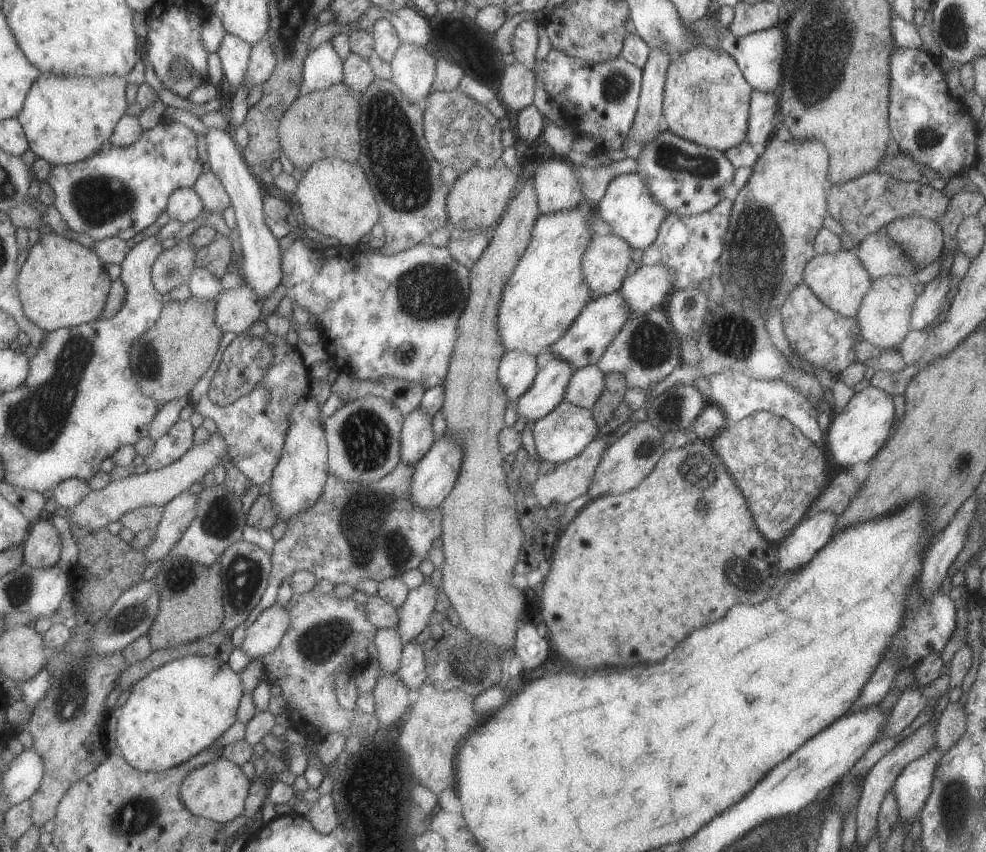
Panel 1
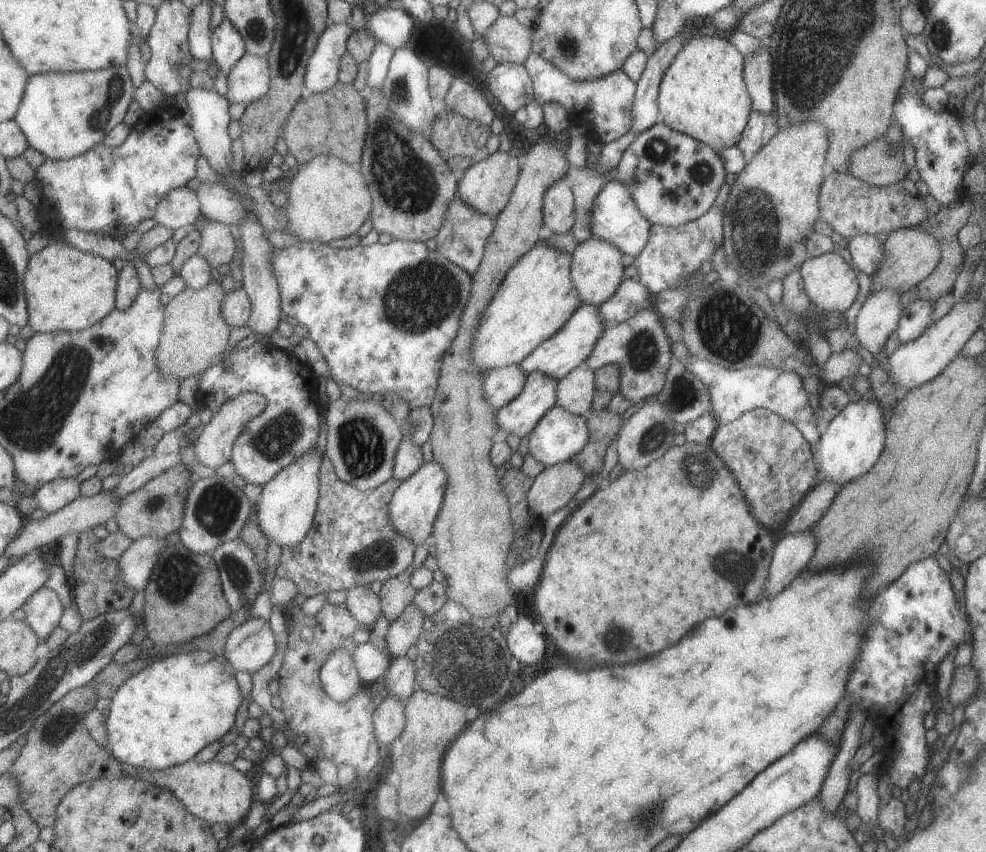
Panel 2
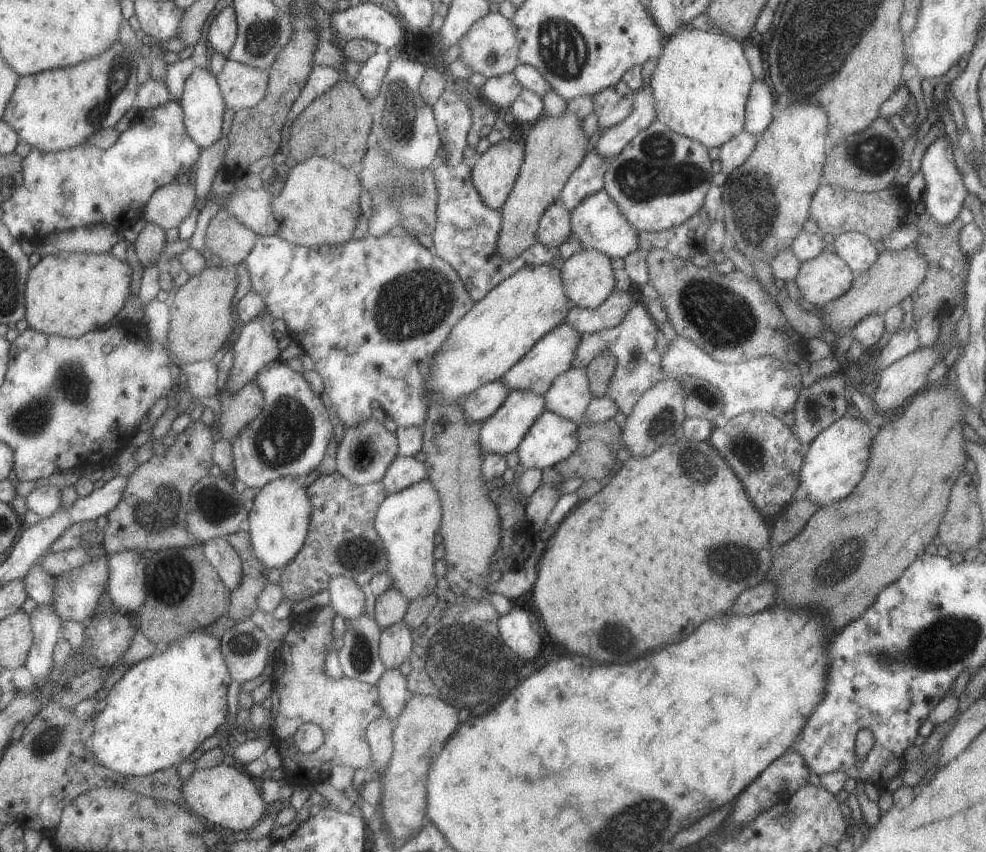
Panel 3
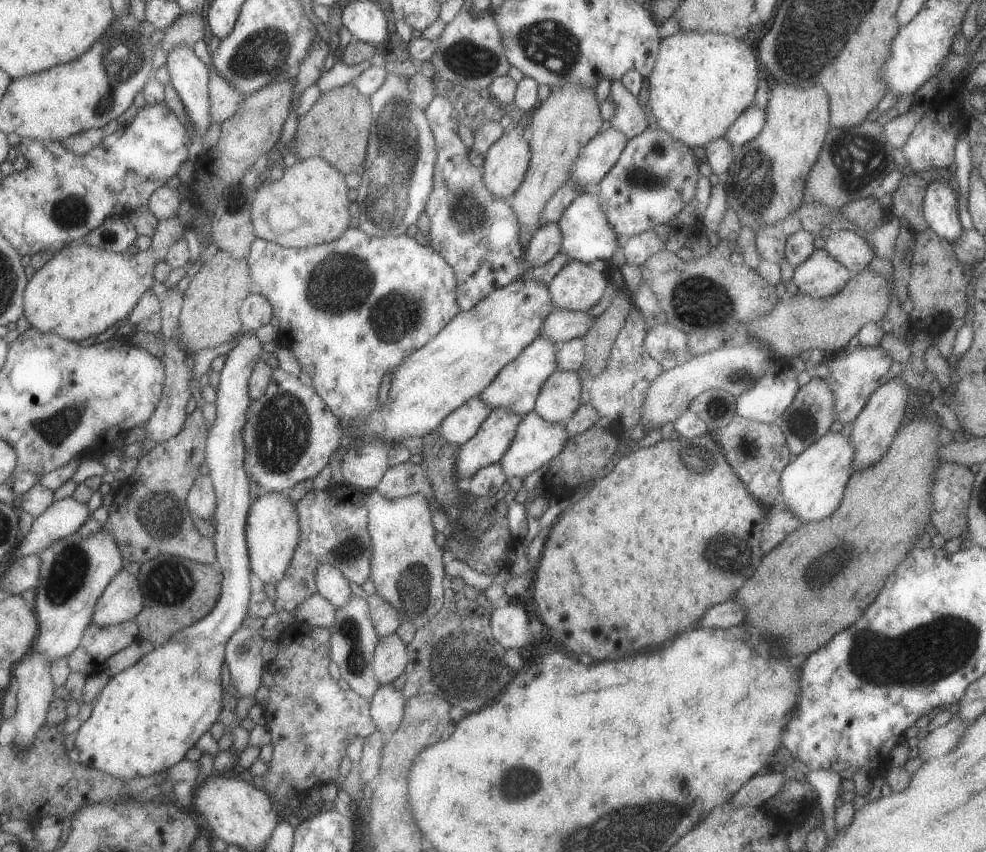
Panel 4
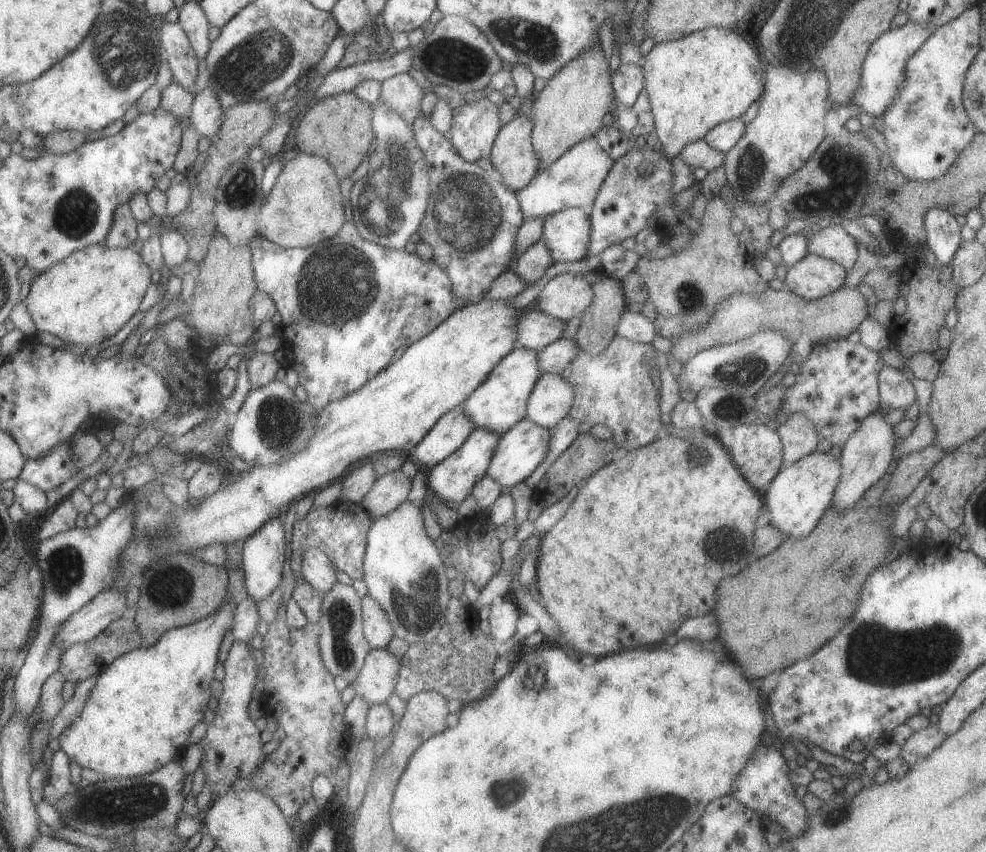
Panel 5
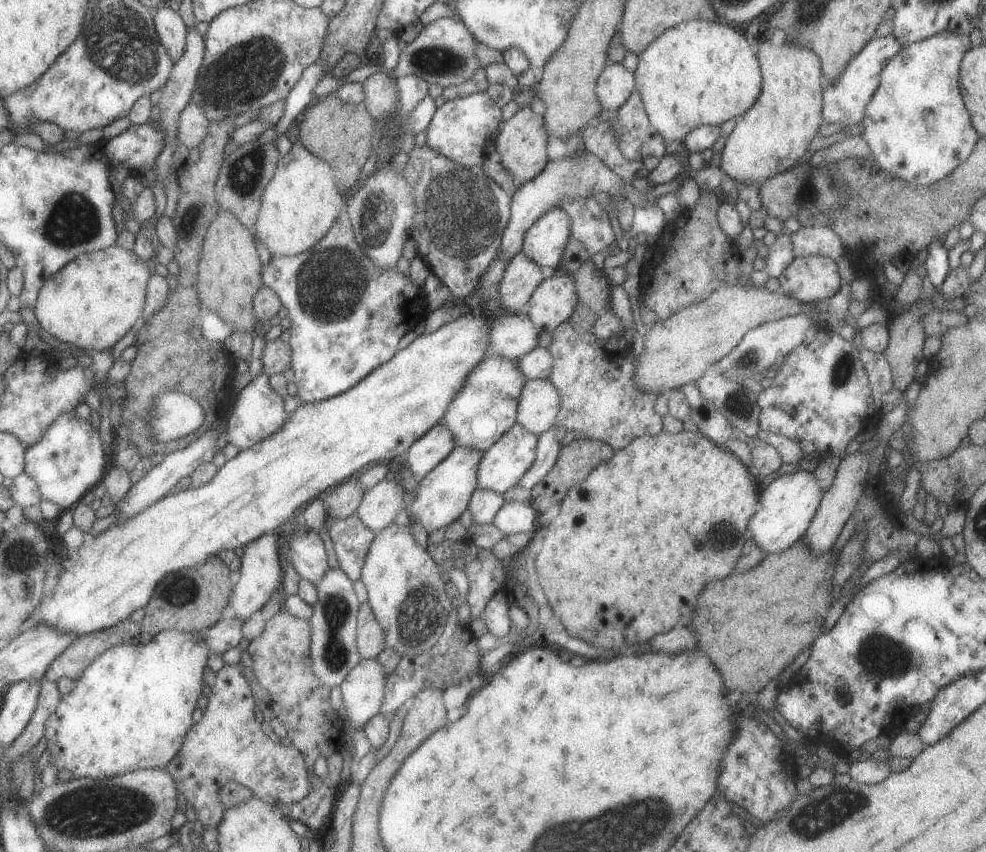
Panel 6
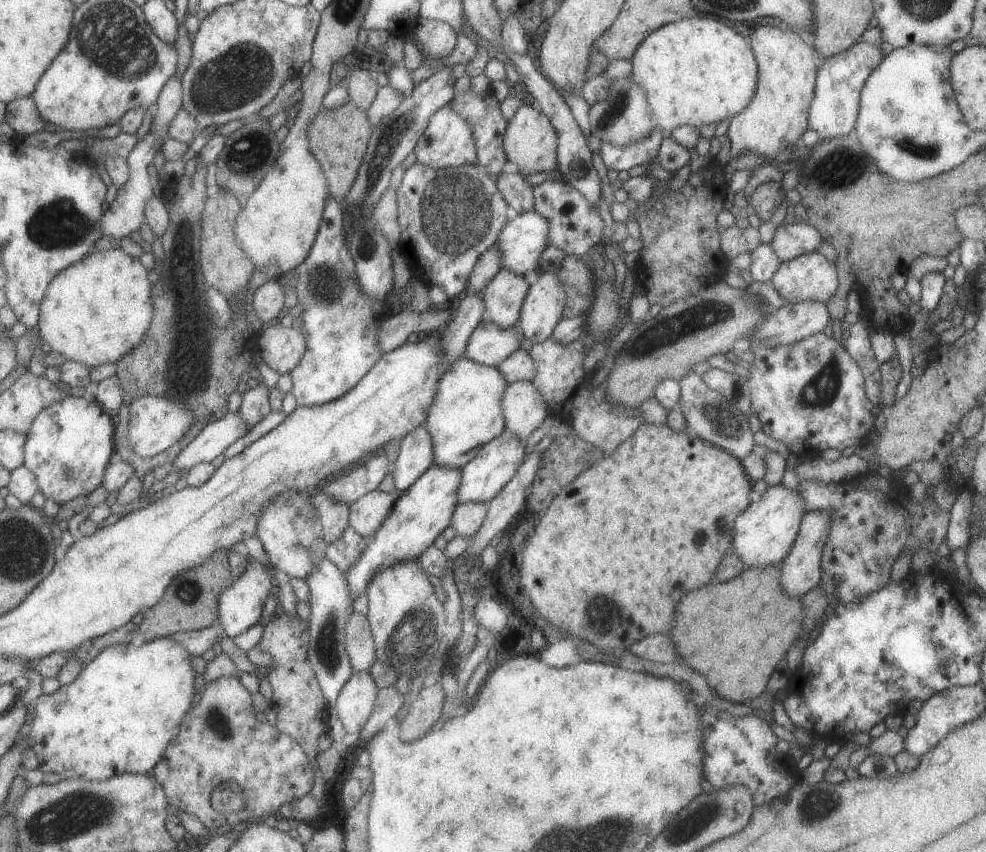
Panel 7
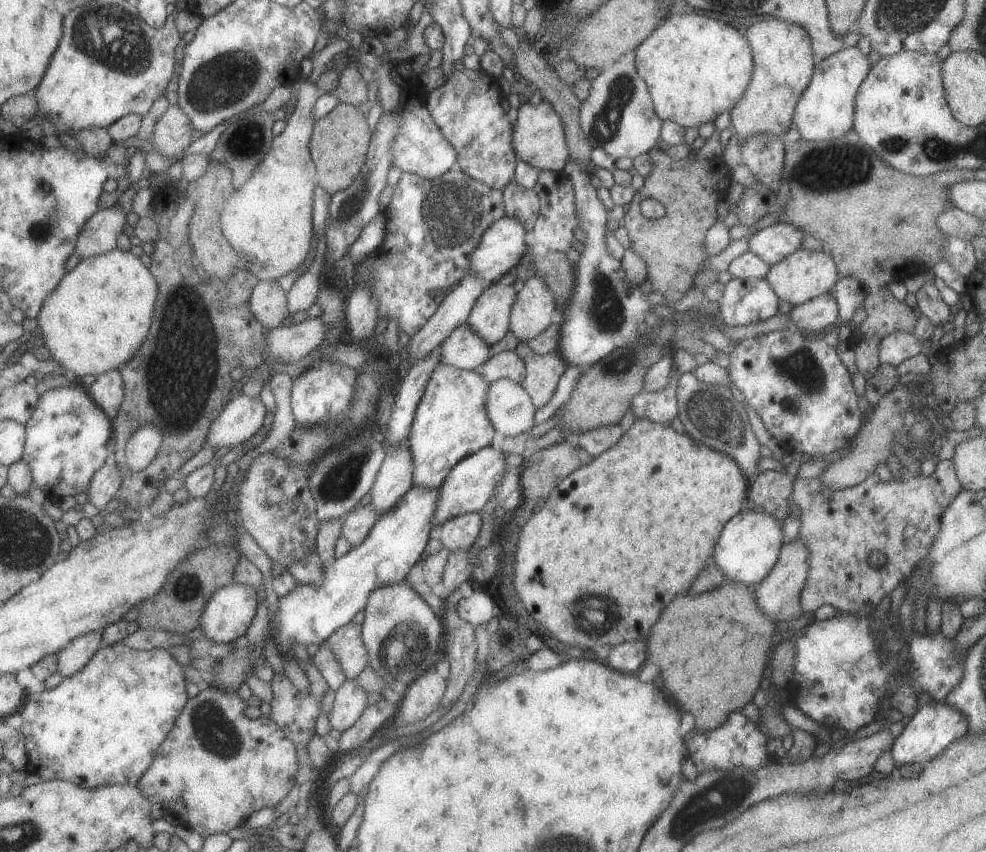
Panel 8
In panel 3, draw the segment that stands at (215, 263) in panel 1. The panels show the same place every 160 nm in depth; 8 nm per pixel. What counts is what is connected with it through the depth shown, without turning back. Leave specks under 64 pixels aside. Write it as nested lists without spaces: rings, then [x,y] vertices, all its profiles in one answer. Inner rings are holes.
[[[225,207],[211,218],[205,235],[205,246],[226,264],[237,265],[253,248],[258,236],[243,226]]]

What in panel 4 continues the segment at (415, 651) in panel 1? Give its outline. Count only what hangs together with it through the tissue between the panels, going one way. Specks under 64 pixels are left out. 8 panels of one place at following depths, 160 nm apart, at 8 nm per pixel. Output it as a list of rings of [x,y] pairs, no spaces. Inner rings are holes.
[[[391,683],[379,685],[370,699],[370,715],[381,734],[394,731],[404,713],[404,697]]]

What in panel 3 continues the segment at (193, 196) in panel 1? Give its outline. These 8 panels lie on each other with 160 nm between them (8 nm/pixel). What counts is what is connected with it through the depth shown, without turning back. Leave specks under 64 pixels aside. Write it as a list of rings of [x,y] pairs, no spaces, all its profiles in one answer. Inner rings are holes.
[[[193,180],[187,184],[171,183],[153,194],[143,217],[147,222],[158,224],[165,230],[179,228],[179,224],[193,212],[197,200]]]

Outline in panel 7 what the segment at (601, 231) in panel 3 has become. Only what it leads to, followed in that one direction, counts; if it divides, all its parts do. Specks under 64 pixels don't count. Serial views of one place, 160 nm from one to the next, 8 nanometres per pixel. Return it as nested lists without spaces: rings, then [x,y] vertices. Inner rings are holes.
[[[535,210],[505,222],[494,242],[501,255],[500,266],[520,275],[530,270],[539,271],[541,253],[549,245],[548,230],[548,220]]]

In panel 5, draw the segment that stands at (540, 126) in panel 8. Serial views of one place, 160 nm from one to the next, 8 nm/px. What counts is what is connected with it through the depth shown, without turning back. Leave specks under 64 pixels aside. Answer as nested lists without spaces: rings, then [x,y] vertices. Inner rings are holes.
[[[526,109],[516,114],[504,126],[501,125],[490,150],[490,163],[501,175],[503,186],[514,193],[527,186],[529,181],[537,174],[538,158],[531,144],[531,131],[531,116]]]

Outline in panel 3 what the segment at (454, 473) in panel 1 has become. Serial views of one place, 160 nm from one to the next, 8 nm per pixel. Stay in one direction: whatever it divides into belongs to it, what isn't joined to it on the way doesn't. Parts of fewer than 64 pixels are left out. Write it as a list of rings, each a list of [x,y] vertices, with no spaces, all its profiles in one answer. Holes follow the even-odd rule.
[[[427,477],[399,492],[388,494],[377,507],[374,529],[386,552],[388,563],[385,571],[392,578],[392,588],[400,590],[407,602],[437,589],[437,578],[432,571],[432,564],[435,562],[433,540],[441,519],[439,497]]]

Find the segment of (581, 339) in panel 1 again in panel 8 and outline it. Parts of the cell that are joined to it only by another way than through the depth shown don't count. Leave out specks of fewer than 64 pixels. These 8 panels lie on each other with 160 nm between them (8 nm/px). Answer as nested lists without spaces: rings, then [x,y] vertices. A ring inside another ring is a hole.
[[[439,363],[433,369],[429,380],[426,382],[421,400],[417,403],[407,438],[413,463],[412,486],[421,485],[426,489],[439,487],[446,474],[449,474],[449,470],[457,462],[490,444],[494,428],[487,418],[484,403],[489,385],[490,383],[475,371],[460,369],[443,363]]]

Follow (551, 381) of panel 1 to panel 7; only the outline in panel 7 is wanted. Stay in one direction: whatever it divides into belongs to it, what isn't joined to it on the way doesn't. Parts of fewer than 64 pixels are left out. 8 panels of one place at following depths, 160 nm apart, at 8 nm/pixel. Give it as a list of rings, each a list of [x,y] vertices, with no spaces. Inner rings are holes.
[[[433,463],[406,491],[400,493],[389,514],[375,531],[373,540],[366,544],[361,556],[344,573],[350,592],[350,601],[366,590],[370,578],[385,567],[396,565],[405,559],[415,559],[433,544],[441,532],[450,525],[458,503],[457,487],[461,469]]]

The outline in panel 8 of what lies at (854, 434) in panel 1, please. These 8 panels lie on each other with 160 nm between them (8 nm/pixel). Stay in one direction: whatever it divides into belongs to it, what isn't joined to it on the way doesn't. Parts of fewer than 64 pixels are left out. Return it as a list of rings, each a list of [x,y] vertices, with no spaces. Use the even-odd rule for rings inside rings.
[[[761,509],[739,511],[723,525],[709,561],[724,574],[726,580],[756,586],[777,562],[783,544],[781,526],[781,521]]]

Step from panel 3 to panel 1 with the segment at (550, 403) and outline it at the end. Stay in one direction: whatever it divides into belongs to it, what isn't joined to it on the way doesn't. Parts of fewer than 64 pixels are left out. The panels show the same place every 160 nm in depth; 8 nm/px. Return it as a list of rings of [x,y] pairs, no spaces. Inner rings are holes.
[[[597,365],[579,367],[573,371],[566,386],[564,400],[575,406],[590,409],[604,389],[604,374]]]

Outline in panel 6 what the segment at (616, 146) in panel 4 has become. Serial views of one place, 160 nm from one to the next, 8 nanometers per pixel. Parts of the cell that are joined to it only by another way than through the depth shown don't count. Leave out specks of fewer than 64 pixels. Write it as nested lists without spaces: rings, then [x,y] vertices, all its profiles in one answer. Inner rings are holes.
[[[575,152],[571,156],[563,156],[563,158],[557,158],[557,160],[551,160],[541,170],[540,174],[537,174],[532,180],[525,183],[519,183],[517,190],[511,195],[510,201],[510,216],[507,226],[503,232],[501,232],[501,242],[499,242],[499,250],[495,254],[510,260],[512,256],[515,256],[519,250],[521,250],[521,244],[523,236],[525,236],[525,230],[529,226],[533,225],[533,222],[549,212],[549,210],[556,209],[559,206],[559,202],[563,198],[567,200],[579,200],[579,198],[592,198],[595,192],[604,192],[610,196],[621,196],[627,198],[629,202],[633,204],[634,208],[639,206],[649,206],[649,202],[643,198],[642,194],[637,192],[629,183],[623,182],[621,178],[618,178],[597,158],[591,154],[591,152]]]

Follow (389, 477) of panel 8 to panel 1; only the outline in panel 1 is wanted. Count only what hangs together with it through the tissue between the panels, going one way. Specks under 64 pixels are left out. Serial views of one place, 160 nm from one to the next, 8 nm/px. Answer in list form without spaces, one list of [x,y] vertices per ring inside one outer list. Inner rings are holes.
[[[520,350],[505,351],[497,376],[507,402],[517,400],[531,385],[537,372],[536,357]]]

